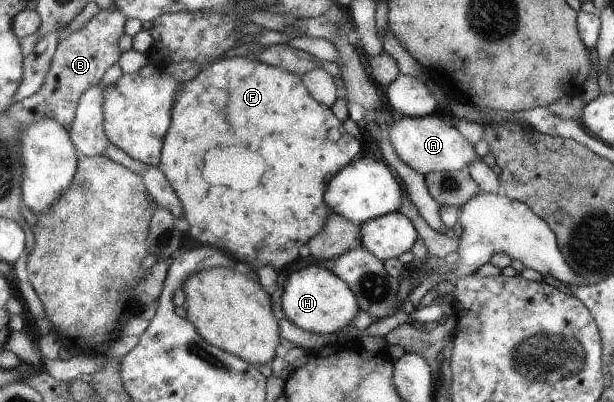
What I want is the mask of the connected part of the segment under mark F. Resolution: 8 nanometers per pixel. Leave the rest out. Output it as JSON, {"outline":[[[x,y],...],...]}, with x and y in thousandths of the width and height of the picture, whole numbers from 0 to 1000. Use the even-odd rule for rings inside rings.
{"outline":[[[370,142],[360,147],[357,154],[350,154],[339,167],[331,169],[324,184],[309,201],[301,201],[293,219],[295,229],[287,239],[287,259],[282,261],[280,308],[275,328],[272,331],[267,371],[264,373],[264,396],[259,418],[272,435],[279,463],[285,468],[285,478],[292,483],[292,493],[298,498],[298,512],[301,512],[301,542],[308,547],[311,557],[311,587],[327,602],[327,607],[340,607],[340,612],[350,612],[350,617],[363,617],[370,622],[376,637],[383,637],[386,647],[396,647],[396,652],[406,652],[412,657],[415,667],[425,667],[425,662],[448,662],[451,674],[458,674],[461,662],[474,657],[477,647],[484,647],[487,637],[487,617],[492,607],[502,607],[503,595],[508,595],[523,577],[531,552],[539,537],[541,527],[534,502],[529,498],[529,473],[533,473],[533,453],[539,453],[542,440],[560,420],[573,398],[581,396],[586,388],[591,363],[581,341],[568,333],[562,323],[560,303],[549,294],[541,266],[529,264],[521,254],[516,254],[515,244],[503,229],[502,214],[497,214],[497,201],[489,187],[464,174],[463,169],[445,164],[419,147],[409,147],[406,142]],[[389,358],[402,358],[409,373],[425,373],[432,383],[432,398],[435,398],[435,428],[425,448],[425,458],[406,478],[386,478],[373,463],[344,463],[334,453],[331,443],[331,418],[334,418],[334,383],[350,368],[350,363],[389,363]]]}

